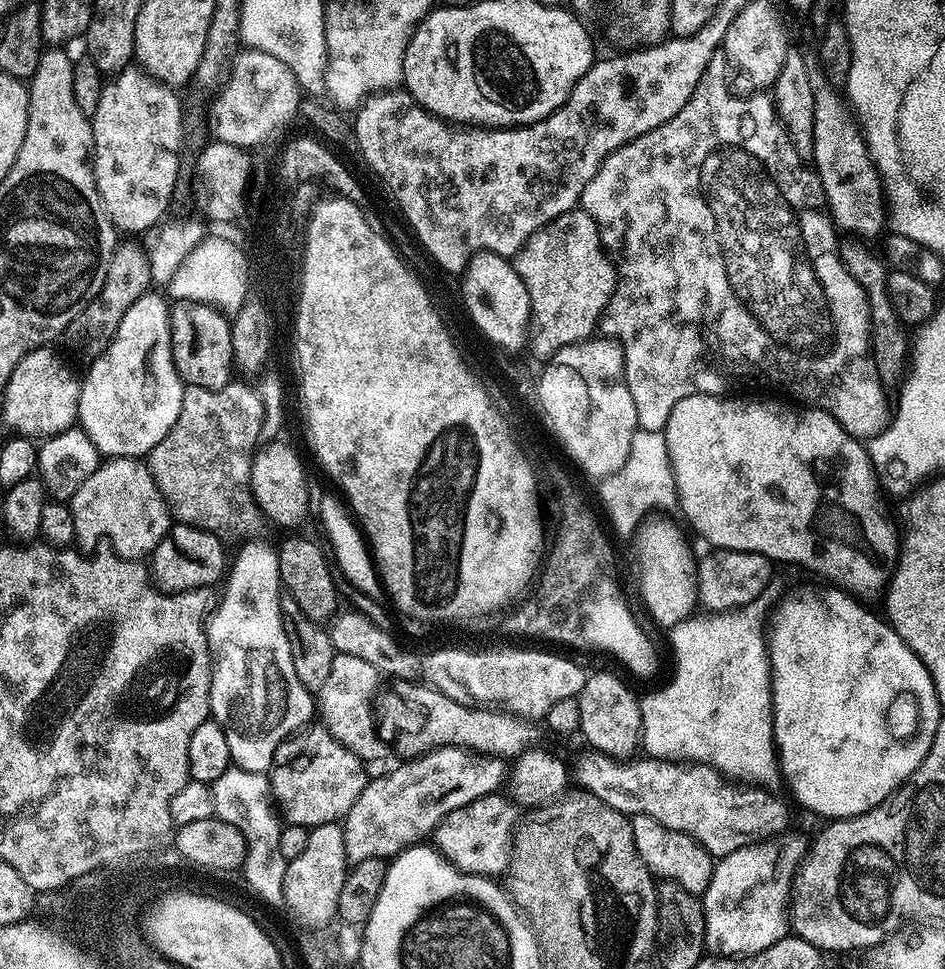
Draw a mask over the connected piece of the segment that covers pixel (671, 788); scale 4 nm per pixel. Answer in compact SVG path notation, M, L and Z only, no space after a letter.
M590 754L584 762L584 788L583 791L587 795L598 798L606 806L610 806L614 810L618 810L624 816L629 818L633 816L649 816L650 818L658 818L658 822L662 822L662 826L670 826L670 830L678 830L682 834L690 834L690 838L694 838L704 849L711 854L713 858L719 858L730 854L734 850L742 850L749 848L752 844L762 844L771 841L773 838L780 838L784 830L788 826L790 814L784 801L776 797L775 791L767 788L758 788L743 782L737 782L723 776L716 768L711 768L709 764L693 764L691 762L677 762L675 760L654 760L651 758L643 758L644 760L636 760L637 758L628 758L621 762L619 759L605 756L603 754Z

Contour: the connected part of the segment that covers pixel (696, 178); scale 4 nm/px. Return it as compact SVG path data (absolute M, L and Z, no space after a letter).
M718 51L714 58L710 58L710 66L706 66L702 78L698 78L698 86L694 94L690 94L690 102L686 102L686 106L682 106L682 110L678 110L678 114L674 114L670 122L662 122L662 126L614 150L604 159L598 174L594 174L590 182L586 182L586 190L580 195L579 207L588 212L590 218L594 218L604 249L616 266L617 278L616 289L604 315L600 318L598 328L607 339L619 342L624 349L624 377L626 386L630 386L630 394L634 398L634 410L638 410L639 431L663 432L670 418L670 410L674 410L674 406L678 406L682 398L690 398L697 394L722 396L731 393L735 384L757 384L760 388L773 388L776 391L773 393L783 394L785 397L793 396L788 398L801 405L821 408L840 423L842 430L846 430L861 442L877 436L883 428L888 427L890 406L886 404L884 388L880 385L882 376L876 370L876 361L872 359L870 351L872 323L868 317L866 294L862 286L858 286L858 282L850 278L844 264L834 266L836 276L826 278L826 284L822 280L822 270L808 270L820 266L816 264L818 258L810 256L816 256L812 252L822 250L810 250L804 238L800 214L780 188L782 184L788 190L788 196L794 196L796 190L792 188L798 188L798 184L812 182L813 172L805 157L800 156L798 150L794 150L794 142L788 129L776 113L776 101L764 90L751 94L733 92L730 87L728 64L724 61L723 51Z

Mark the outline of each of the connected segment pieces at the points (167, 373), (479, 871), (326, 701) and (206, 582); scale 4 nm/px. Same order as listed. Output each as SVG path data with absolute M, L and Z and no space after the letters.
M155 290L142 293L123 315L104 352L87 365L88 373L82 376L78 424L101 457L147 457L178 422L186 385L174 364L170 304L161 296Z
M504 794L483 796L466 806L458 806L458 810L450 810L450 814L446 814L446 818L442 818L436 828L434 847L459 872L489 878L499 877L499 872L500 875L507 873L508 866L512 863L514 837L522 820L519 811L521 809L516 801Z
M338 654L334 658L334 662L330 666L330 675L327 676L325 684L321 686L318 693L318 716L321 716L323 727L338 742L342 742L342 746L346 746L346 750L350 750L356 757L365 762L371 760L384 760L388 756L388 748L390 752L390 744L383 740L376 733L376 691L380 688L382 675L379 670L369 663L359 658L354 658L349 654Z
M173 523L168 533L150 553L152 579L165 592L190 592L193 588L211 589L212 584L221 583L226 572L224 543L215 532L207 532L189 524Z

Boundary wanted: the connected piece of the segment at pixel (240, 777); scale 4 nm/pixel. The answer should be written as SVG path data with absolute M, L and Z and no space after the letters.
M233 766L228 768L226 774L222 774L222 778L218 778L210 787L215 815L232 816L232 820L240 820L237 830L244 835L247 855L252 858L257 856L260 860L277 859L280 851L282 820L274 807L269 777L263 772L242 770Z

